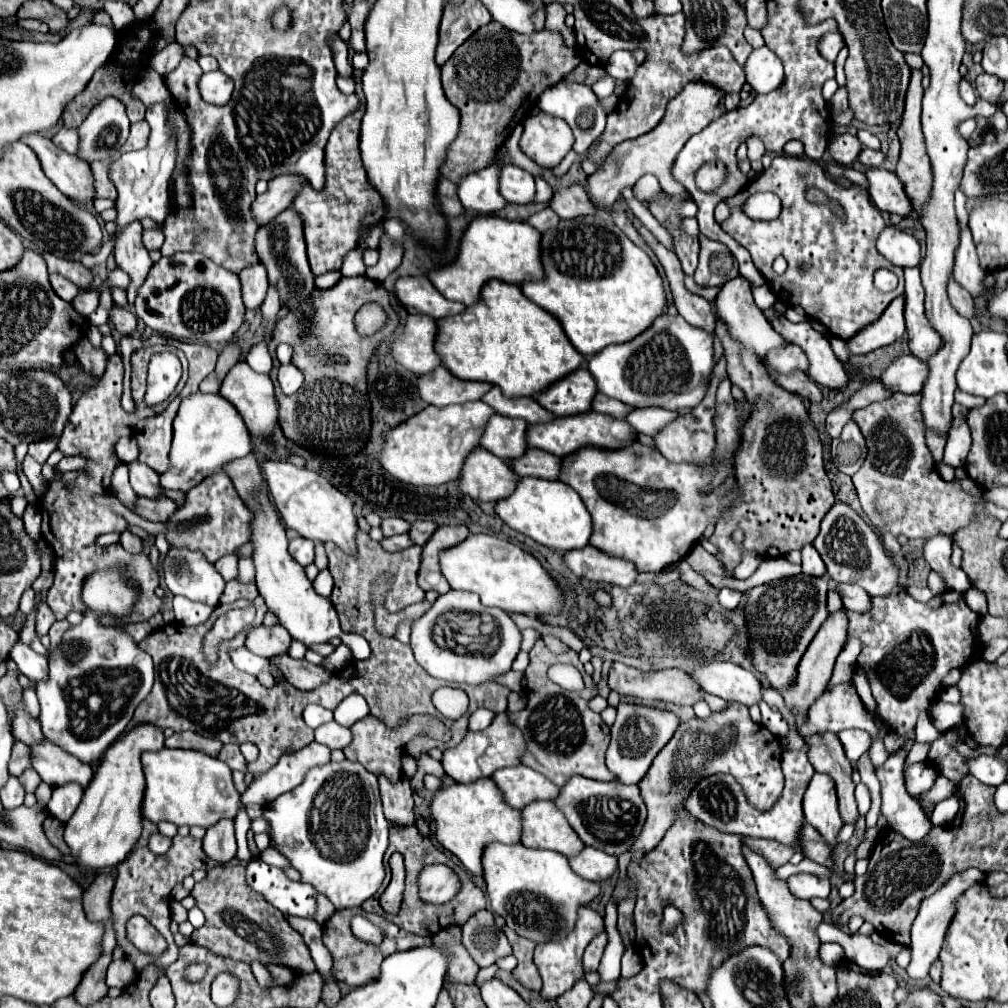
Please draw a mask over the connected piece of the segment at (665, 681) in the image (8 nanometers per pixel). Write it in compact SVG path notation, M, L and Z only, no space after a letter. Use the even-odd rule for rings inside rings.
M615 662L609 672L609 688L621 696L635 696L643 700L661 700L661 702L671 702L677 706L693 706L697 700L701 700L701 694L697 684L685 676L683 670L655 670L655 672L643 672L631 666L625 666L621 662Z

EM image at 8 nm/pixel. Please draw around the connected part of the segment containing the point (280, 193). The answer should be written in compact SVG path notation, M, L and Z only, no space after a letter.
M277 176L277 178L269 180L269 190L265 194L257 196L251 204L253 222L257 226L265 226L279 212L287 210L303 182L307 182L303 176Z

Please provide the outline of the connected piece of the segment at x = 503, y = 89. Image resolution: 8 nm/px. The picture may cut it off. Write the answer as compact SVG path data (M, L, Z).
M497 22L481 26L441 66L445 96L461 112L459 134L447 150L441 174L457 182L465 172L485 168L513 128L537 106L539 96L561 82L579 62L581 56L567 48L557 32L541 30L533 36L521 36Z

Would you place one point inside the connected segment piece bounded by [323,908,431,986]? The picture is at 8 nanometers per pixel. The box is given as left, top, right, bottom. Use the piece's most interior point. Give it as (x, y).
(354, 962)

